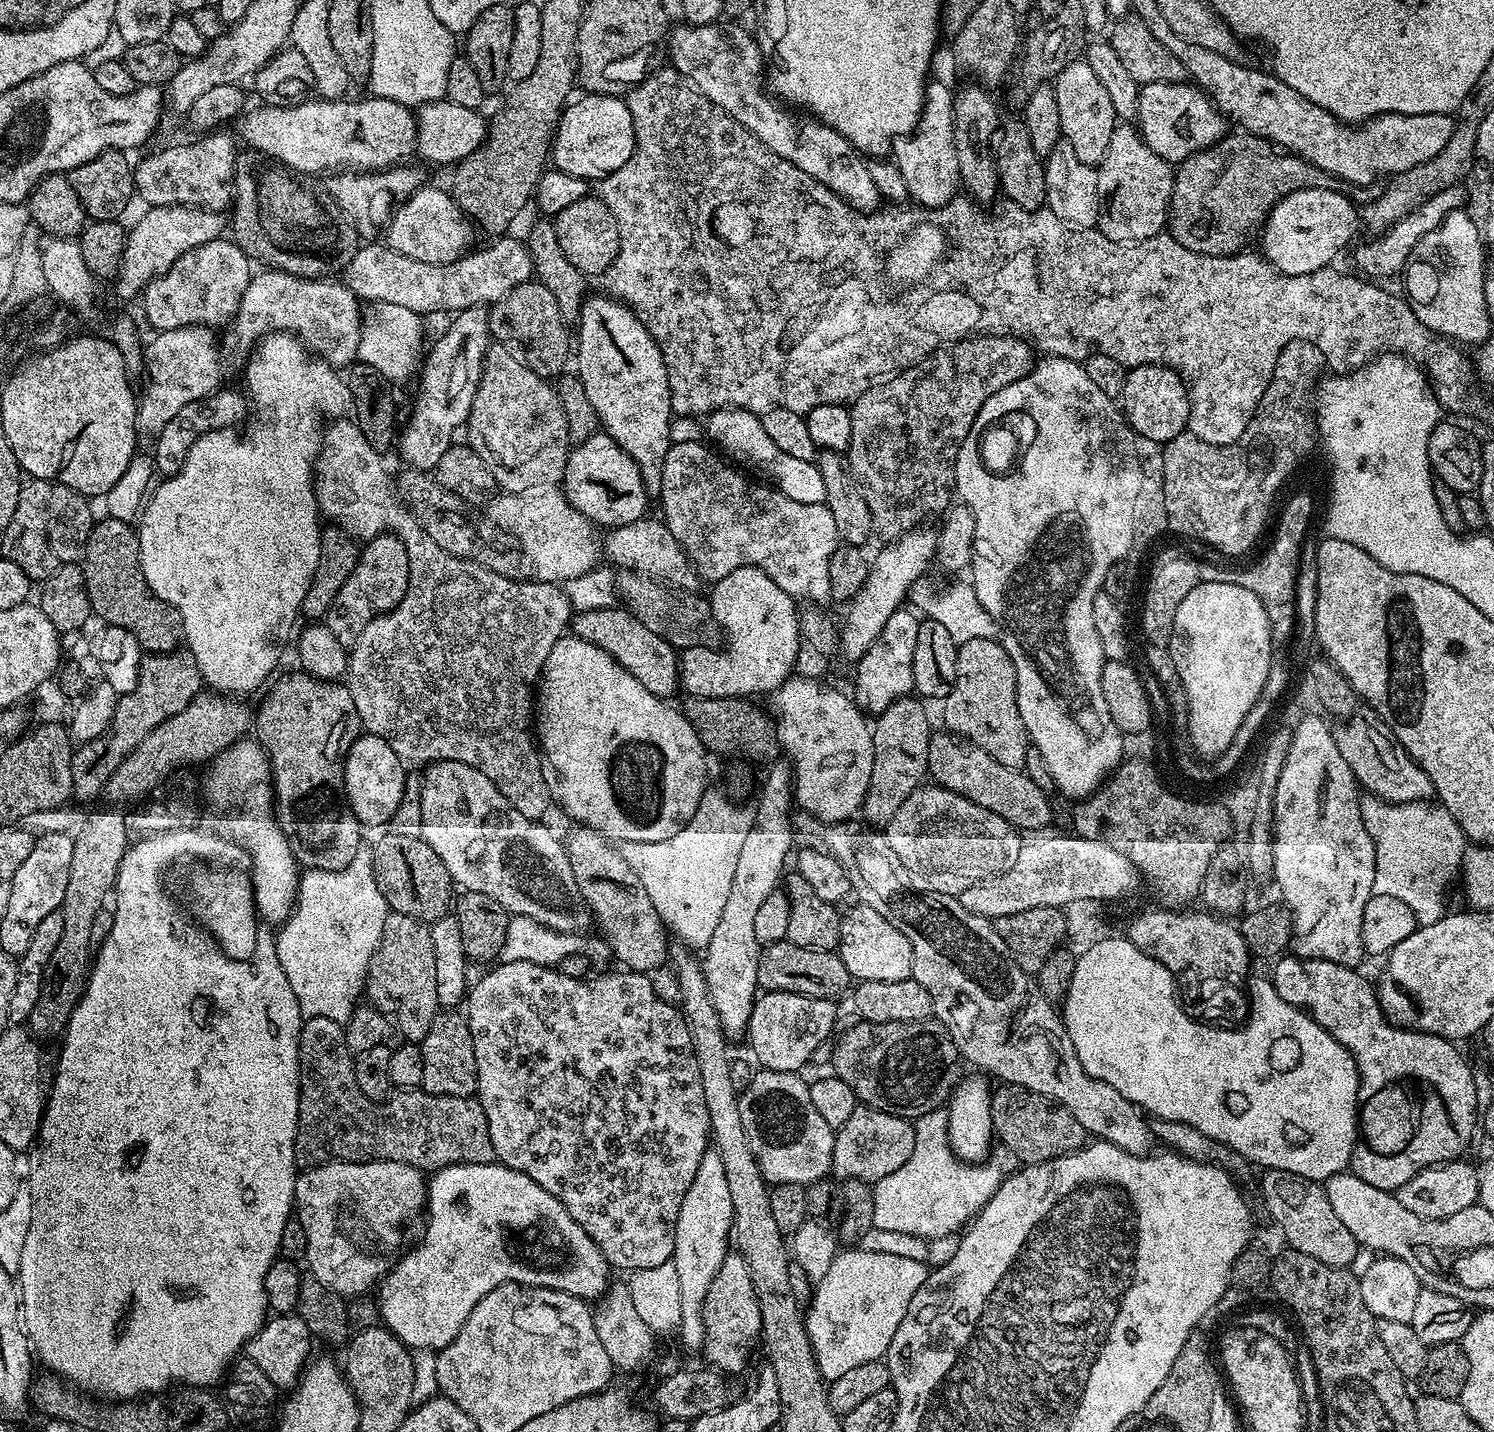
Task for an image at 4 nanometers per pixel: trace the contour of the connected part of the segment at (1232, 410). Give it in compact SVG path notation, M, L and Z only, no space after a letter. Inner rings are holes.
M664 67L655 74L645 76L629 91L632 93L626 96L630 118L634 122L636 149L617 172L603 176L598 181L598 198L610 210L610 214L614 214L614 222L620 235L620 249L616 251L612 265L604 271L602 283L608 287L605 288L607 295L627 304L636 313L660 348L668 367L672 410L676 415L670 426L673 444L699 441L702 436L701 421L699 424L688 416L704 418L720 408L744 408L757 414L785 408L806 414L814 410L814 406L851 405L863 392L876 387L885 378L891 378L897 372L912 367L936 349L973 334L1011 334L1031 342L1048 356L1061 356L1067 360L1082 362L1096 352L1106 354L1106 358L1122 362L1125 369L1136 368L1139 364L1167 364L1180 373L1189 390L1190 414L1187 431L1202 438L1207 444L1218 446L1234 444L1238 438L1242 438L1246 426L1254 418L1262 402L1262 394L1266 394L1272 386L1274 366L1278 362L1278 354L1282 354L1282 346L1295 340L1305 340L1318 346L1324 355L1325 365L1336 374L1354 372L1386 351L1401 354L1419 365L1427 374L1432 390L1445 413L1462 411L1472 396L1472 366L1459 352L1461 349L1453 341L1428 329L1414 314L1411 303L1403 295L1395 296L1376 284L1367 284L1355 274L1348 274L1340 282L1340 292L1330 302L1330 308L1326 308L1326 318L1312 318L1310 304L1292 304L1292 276L1287 276L1284 272L1281 276L1275 276L1256 259L1216 260L1216 268L1212 268L1213 256L1197 252L1190 254L1190 249L1178 243L1171 234L1146 238L1144 246L1142 240L1118 240L1118 246L1114 246L1114 240L1106 238L1106 234L1096 228L1072 228L1047 206L1023 208L1007 198L1001 199L995 205L997 208L993 210L992 216L988 217L984 217L976 209L979 207L968 198L951 200L940 208L877 206L871 212L860 212L857 208L851 208L841 196L834 194L834 190L810 178L806 170L798 170L798 166L794 166L786 158L778 158L774 150L766 150L766 146L762 146L762 142L758 142L758 138L750 134L750 130L743 128L737 120L730 118L730 114L707 100L675 68Z

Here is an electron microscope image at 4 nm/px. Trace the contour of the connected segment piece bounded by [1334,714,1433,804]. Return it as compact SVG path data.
M1360 715L1347 717L1341 723L1344 725L1340 729L1337 727L1334 732L1338 751L1342 753L1342 758L1346 758L1346 766L1350 766L1357 785L1367 795L1387 800L1390 804L1427 801L1433 791L1425 772L1412 761L1405 748L1396 743L1392 733L1383 723L1377 722L1371 715Z

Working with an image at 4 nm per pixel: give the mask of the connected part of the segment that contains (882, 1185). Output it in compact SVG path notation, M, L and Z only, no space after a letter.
M944 1108L915 1117L912 1130L914 1150L910 1158L906 1158L894 1174L886 1174L886 1178L872 1185L872 1226L923 1238L952 1236L959 1233L995 1194L1006 1169L993 1158L983 1162L958 1159L948 1144L948 1113Z

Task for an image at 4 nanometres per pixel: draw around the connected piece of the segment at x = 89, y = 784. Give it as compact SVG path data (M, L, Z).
M187 650L175 652L157 652L141 659L140 674L137 685L128 693L121 695L110 718L105 732L79 745L73 751L70 762L70 778L72 779L72 796L80 800L92 800L104 791L104 785L122 766L122 762L162 722L166 722L174 714L186 710L186 706L194 697L201 695L202 677L200 667L194 654Z

